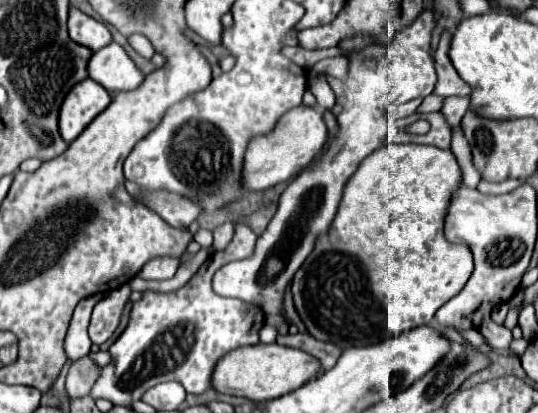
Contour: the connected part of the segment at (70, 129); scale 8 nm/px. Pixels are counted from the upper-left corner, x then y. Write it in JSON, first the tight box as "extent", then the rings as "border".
{"extent":[58,79,110,143],"border":[[[84,79],[82,83],[76,83],[60,107],[58,127],[62,139],[66,139],[66,143],[74,141],[84,127],[110,105],[110,101],[110,93],[96,81]]]}

